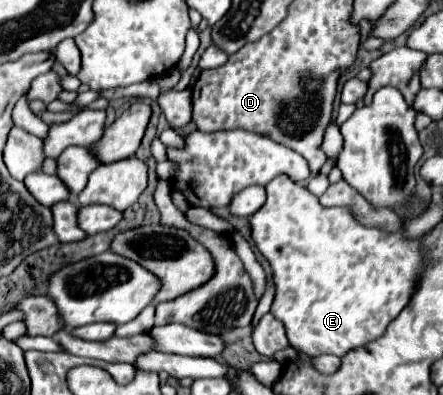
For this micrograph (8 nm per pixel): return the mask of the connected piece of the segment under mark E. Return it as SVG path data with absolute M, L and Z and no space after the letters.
M277 176L265 186L265 204L249 216L251 238L257 250L267 258L273 270L275 300L271 312L285 324L287 338L293 348L309 354L335 354L345 356L349 350L359 348L377 336L383 336L385 328L407 306L411 296L419 288L419 280L427 266L427 258L421 252L421 238L407 240L405 224L415 218L415 206L409 214L401 216L401 228L397 232L385 232L379 228L367 228L359 224L349 208L323 208L319 198L305 186L299 186L289 176Z

